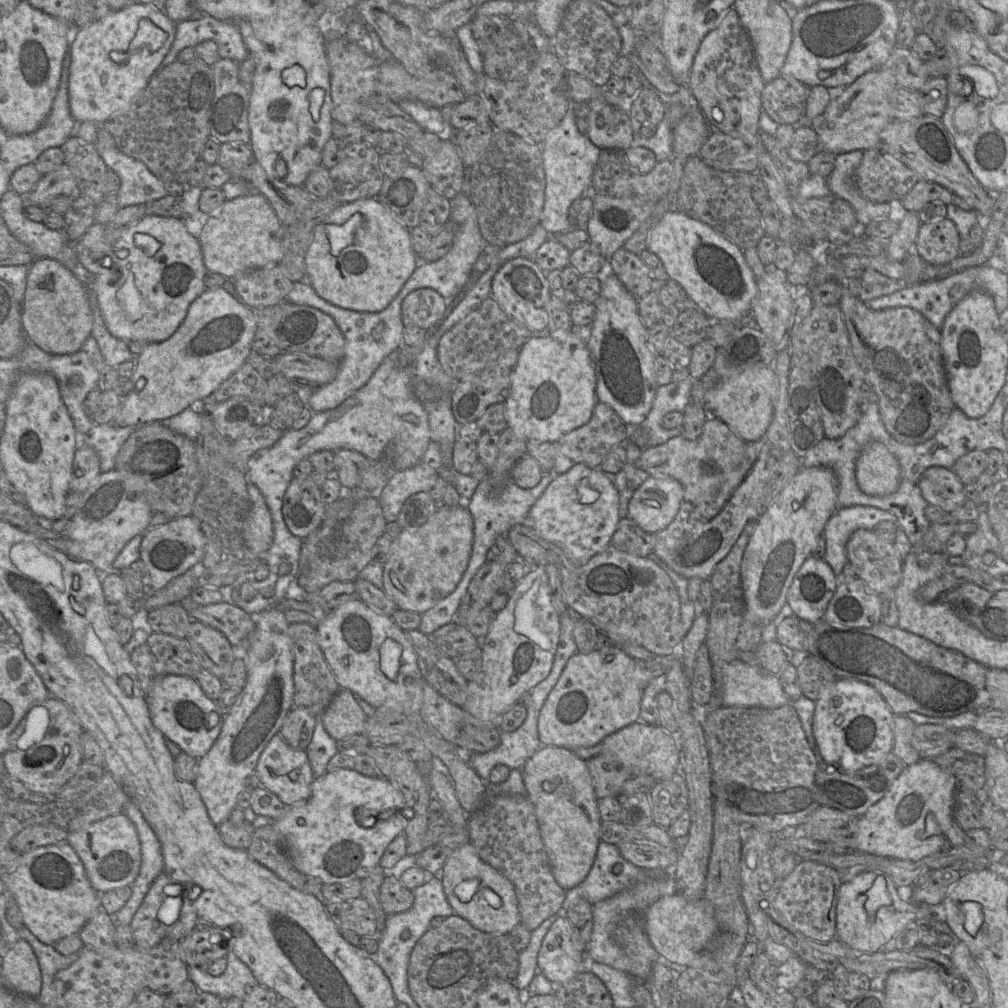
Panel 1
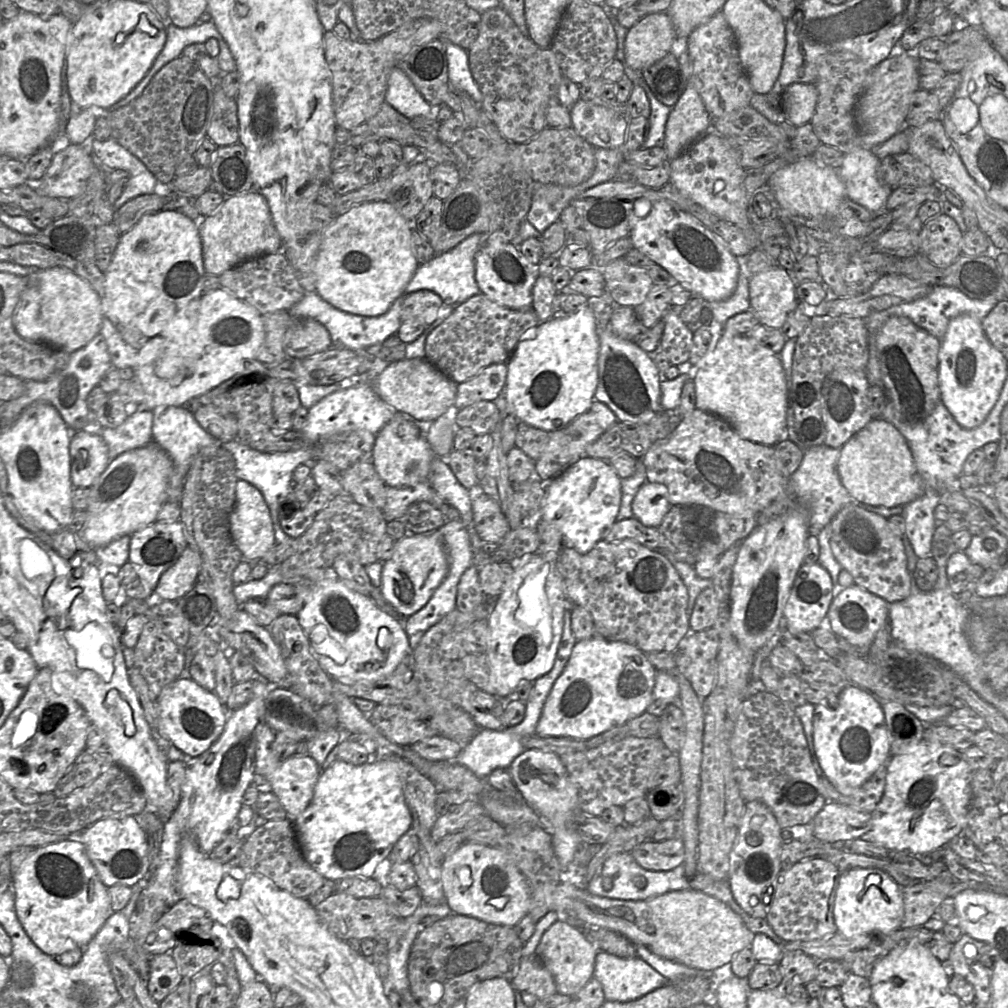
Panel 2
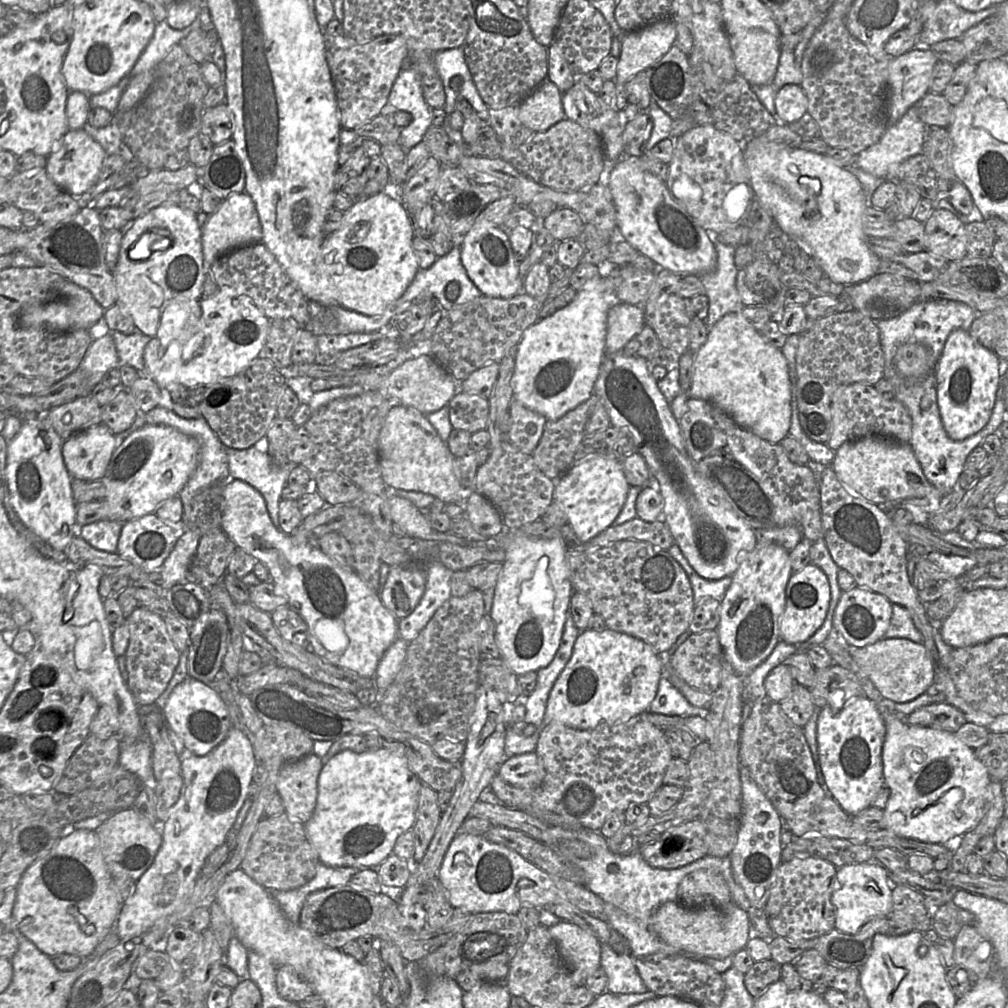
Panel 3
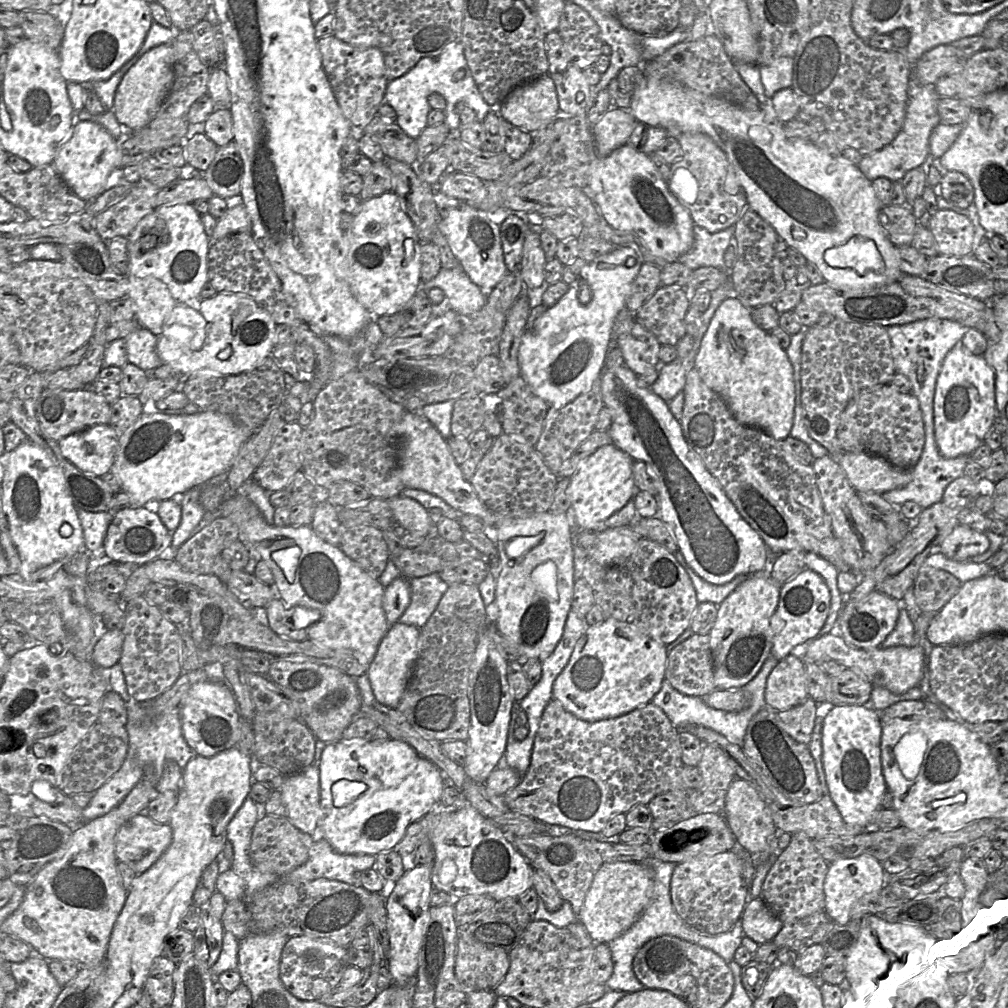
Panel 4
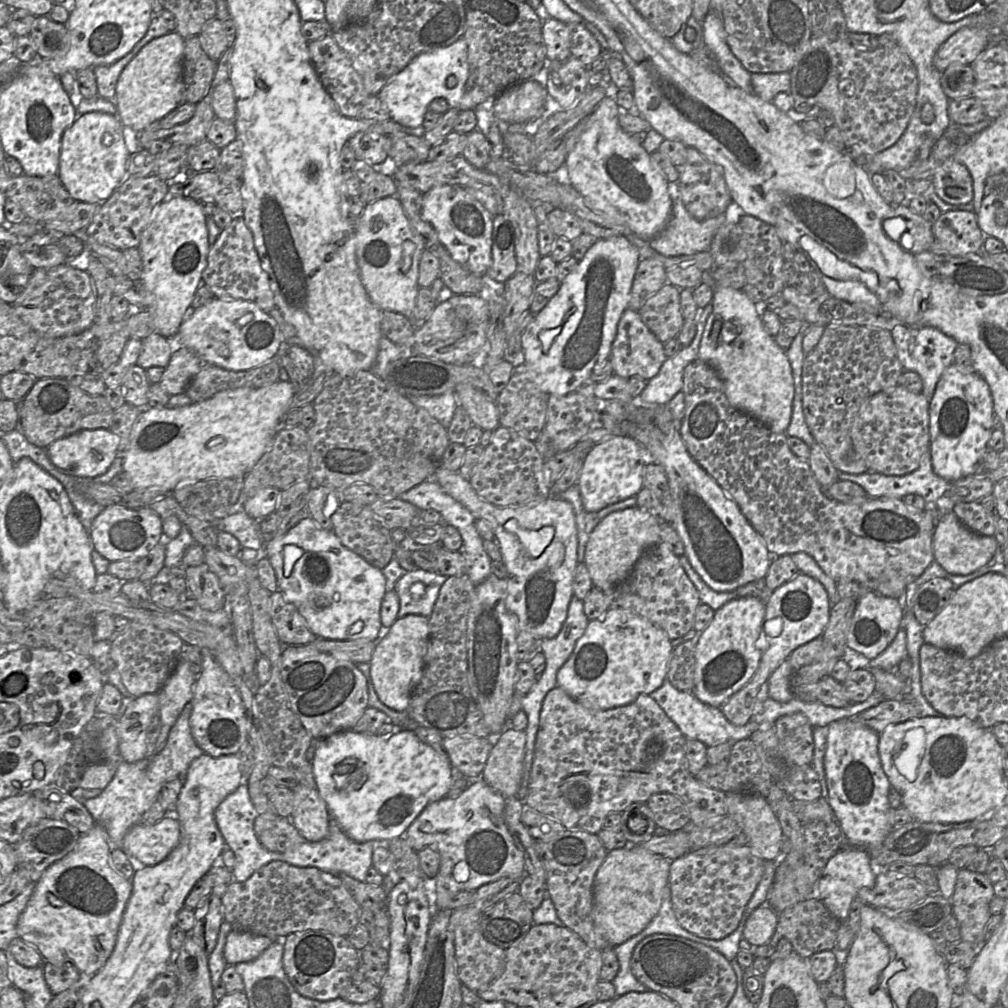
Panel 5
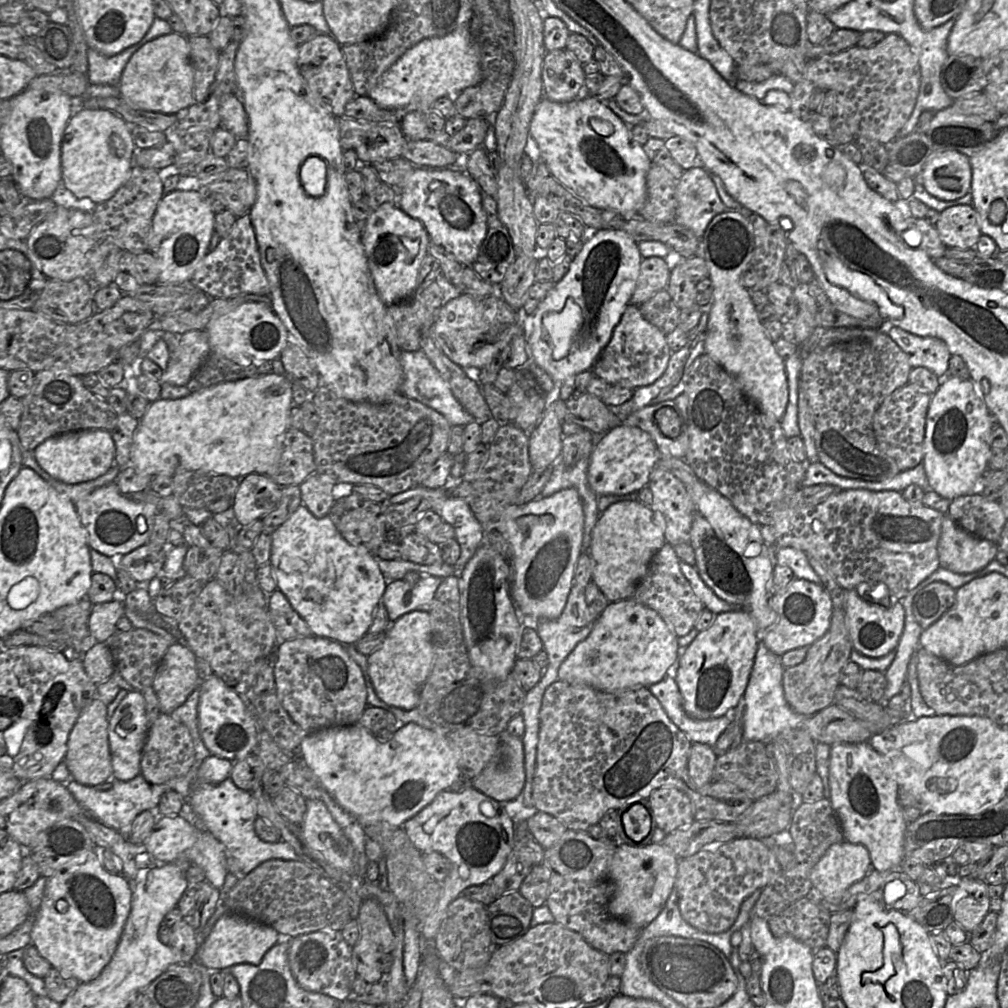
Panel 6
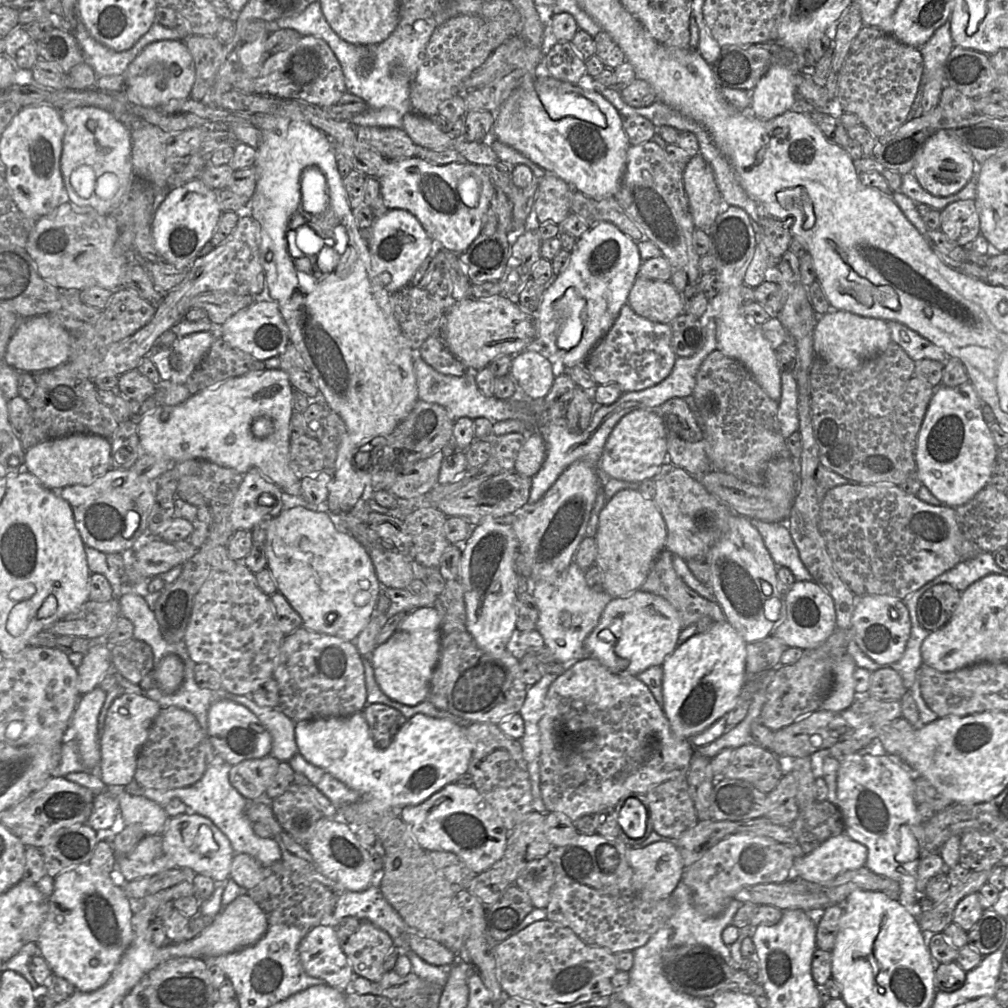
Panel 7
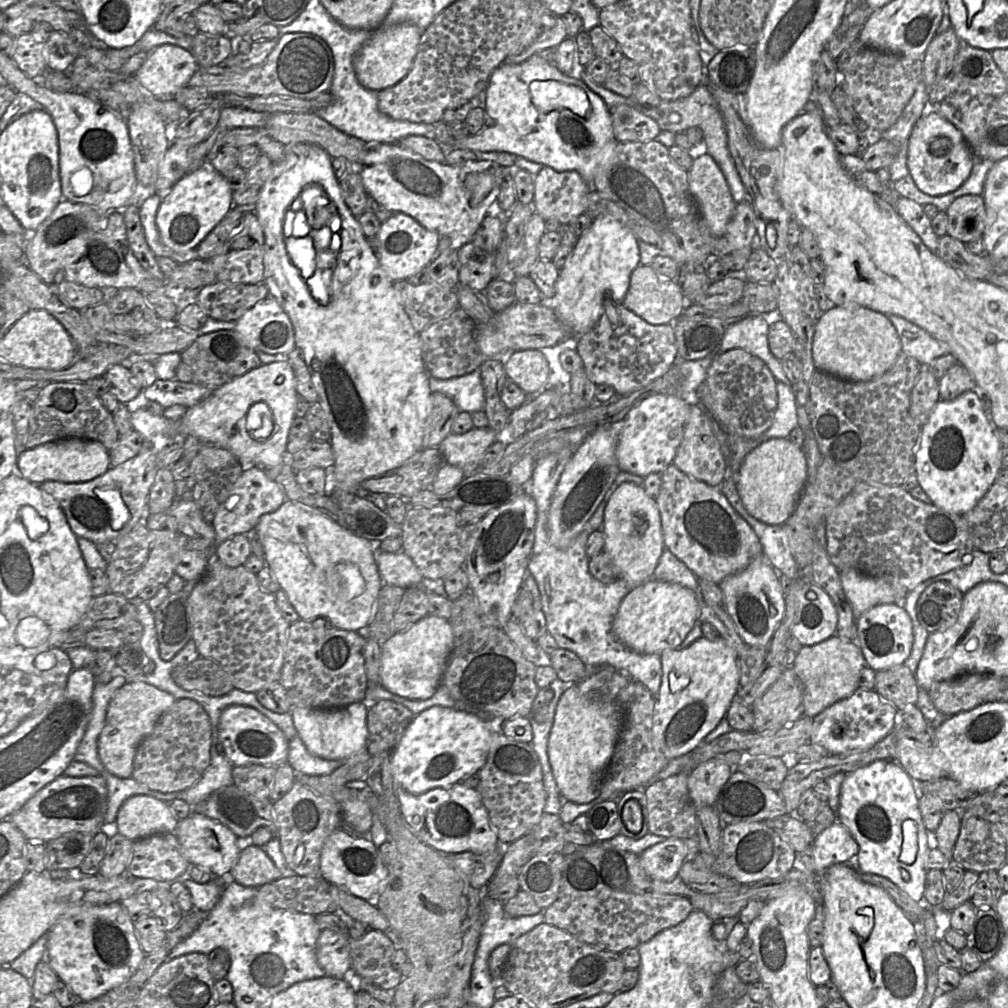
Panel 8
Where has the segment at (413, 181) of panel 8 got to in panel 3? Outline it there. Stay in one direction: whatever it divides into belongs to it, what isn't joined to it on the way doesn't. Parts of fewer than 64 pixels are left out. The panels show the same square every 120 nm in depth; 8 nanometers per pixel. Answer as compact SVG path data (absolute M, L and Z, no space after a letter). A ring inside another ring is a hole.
M473 226L463 237L460 249L461 263L482 295L510 298L523 291L519 262L514 256L507 232L500 226Z

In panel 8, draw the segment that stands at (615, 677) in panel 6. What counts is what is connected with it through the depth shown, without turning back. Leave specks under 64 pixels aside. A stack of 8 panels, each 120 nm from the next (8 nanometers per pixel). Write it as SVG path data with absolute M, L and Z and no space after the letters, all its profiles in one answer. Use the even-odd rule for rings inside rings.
M649 579L633 587L622 599L613 621L613 633L625 645L645 654L677 649L698 621L699 595L680 584Z

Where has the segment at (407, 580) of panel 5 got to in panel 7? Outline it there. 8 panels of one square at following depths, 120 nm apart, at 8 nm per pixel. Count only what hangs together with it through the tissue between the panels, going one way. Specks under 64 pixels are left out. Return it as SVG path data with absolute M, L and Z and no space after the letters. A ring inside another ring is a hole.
M425 581L426 591L421 594L413 594L408 589L383 588L382 593L390 600L385 619L388 620L398 613L408 614L415 609L434 607L438 595L444 585L438 581Z

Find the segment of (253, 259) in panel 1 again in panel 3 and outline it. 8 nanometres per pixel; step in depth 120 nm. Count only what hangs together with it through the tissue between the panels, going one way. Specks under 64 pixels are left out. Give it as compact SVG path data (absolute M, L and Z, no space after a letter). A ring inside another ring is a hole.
M246 192L236 193L224 199L219 209L209 215L202 228L204 272L210 271L212 263L230 250L261 242L262 229L255 203Z

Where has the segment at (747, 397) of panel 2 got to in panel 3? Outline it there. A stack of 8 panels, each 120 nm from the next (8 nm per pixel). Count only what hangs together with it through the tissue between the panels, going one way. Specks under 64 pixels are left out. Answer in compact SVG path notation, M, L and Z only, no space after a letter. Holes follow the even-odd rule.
M740 312L724 315L710 329L695 358L688 396L712 403L739 426L770 443L779 443L789 435L791 387L786 358L781 349L767 343Z

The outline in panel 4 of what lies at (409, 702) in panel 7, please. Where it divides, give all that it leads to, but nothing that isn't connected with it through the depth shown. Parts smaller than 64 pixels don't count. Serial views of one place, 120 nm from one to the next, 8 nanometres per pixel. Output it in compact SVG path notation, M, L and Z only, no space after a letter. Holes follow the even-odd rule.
M396 622L392 624L379 643L376 654L367 667L367 677L376 701L389 708L396 708L409 681L417 657L420 629Z

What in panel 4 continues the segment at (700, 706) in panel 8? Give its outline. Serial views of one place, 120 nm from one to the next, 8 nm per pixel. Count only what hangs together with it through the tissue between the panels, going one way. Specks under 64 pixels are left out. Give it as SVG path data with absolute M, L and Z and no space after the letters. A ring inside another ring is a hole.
M768 564L765 570L751 574L718 606L717 618L709 632L716 689L742 688L771 655L770 619L777 608L781 586L771 578Z

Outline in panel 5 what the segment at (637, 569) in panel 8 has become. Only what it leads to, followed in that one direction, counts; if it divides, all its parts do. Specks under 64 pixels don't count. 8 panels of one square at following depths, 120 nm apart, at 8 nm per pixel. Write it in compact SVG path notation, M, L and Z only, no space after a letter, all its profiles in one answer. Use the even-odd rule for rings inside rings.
M638 506L609 513L594 528L586 545L584 563L592 579L593 587L609 594L626 580L642 553L661 541L660 519Z

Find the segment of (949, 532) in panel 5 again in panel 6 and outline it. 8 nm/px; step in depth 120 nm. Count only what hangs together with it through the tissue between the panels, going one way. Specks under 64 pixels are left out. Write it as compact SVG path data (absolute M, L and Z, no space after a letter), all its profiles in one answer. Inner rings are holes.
M945 514L937 550L941 567L954 573L969 574L994 560L999 546L968 533Z

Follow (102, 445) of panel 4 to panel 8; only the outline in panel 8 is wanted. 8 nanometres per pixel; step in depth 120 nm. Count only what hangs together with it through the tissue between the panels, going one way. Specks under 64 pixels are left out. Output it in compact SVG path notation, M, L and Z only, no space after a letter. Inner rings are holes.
M65 438L24 450L18 458L23 477L35 484L45 481L87 482L104 474L110 466L109 450L99 441Z

